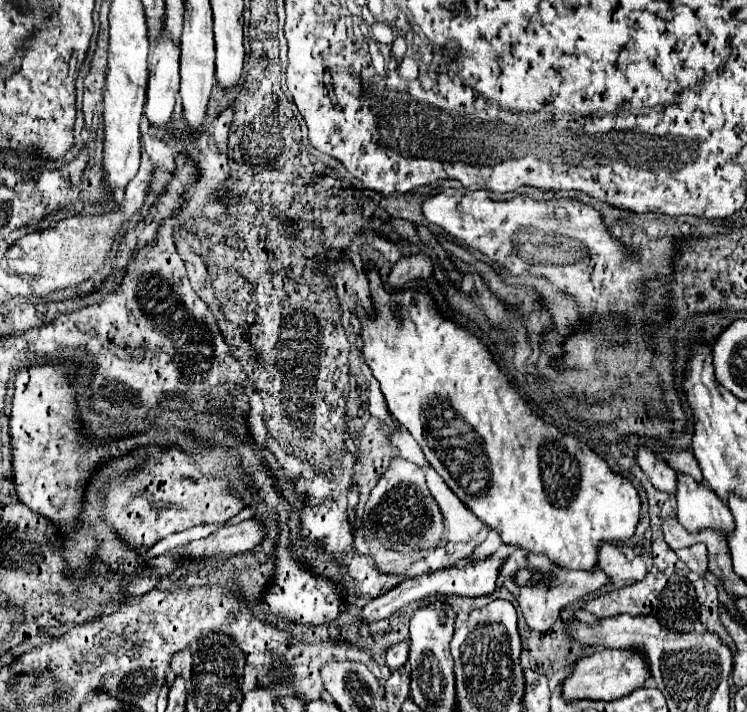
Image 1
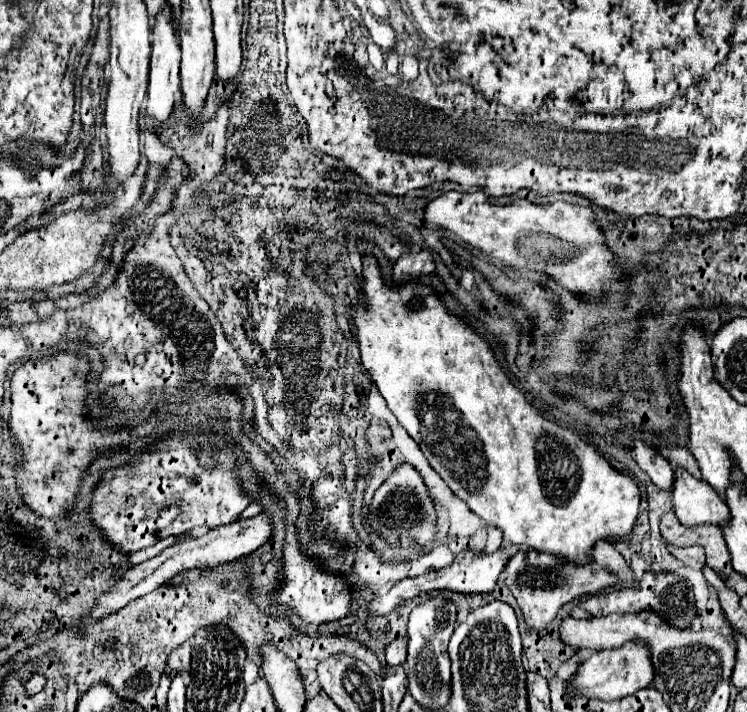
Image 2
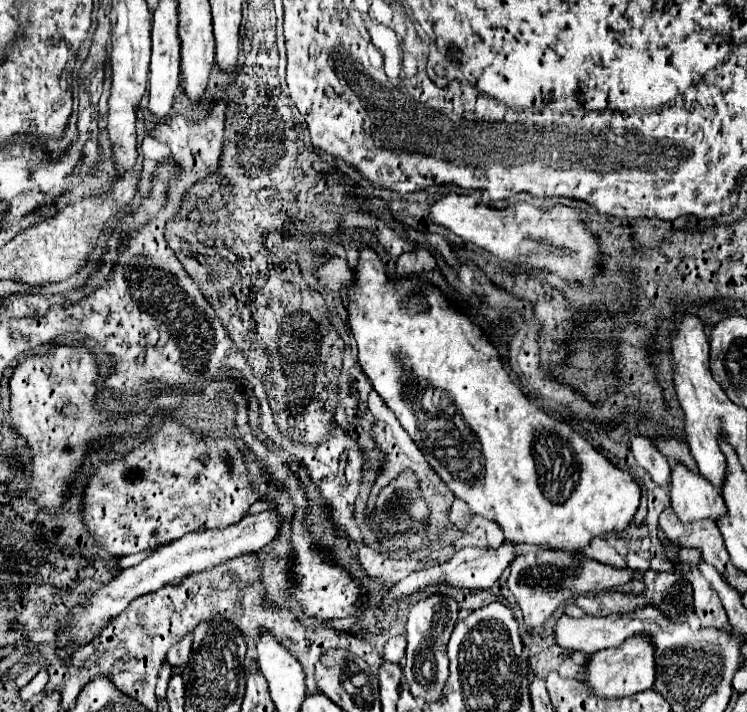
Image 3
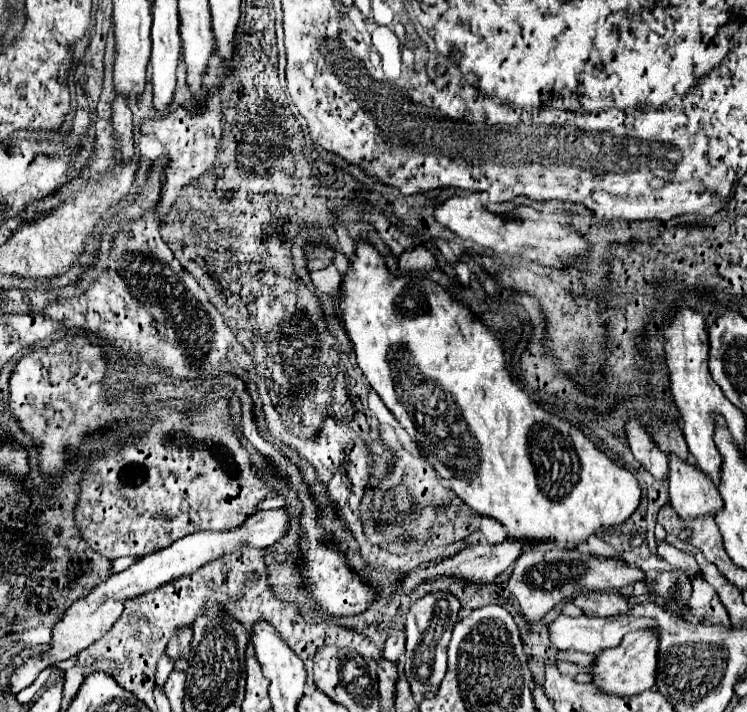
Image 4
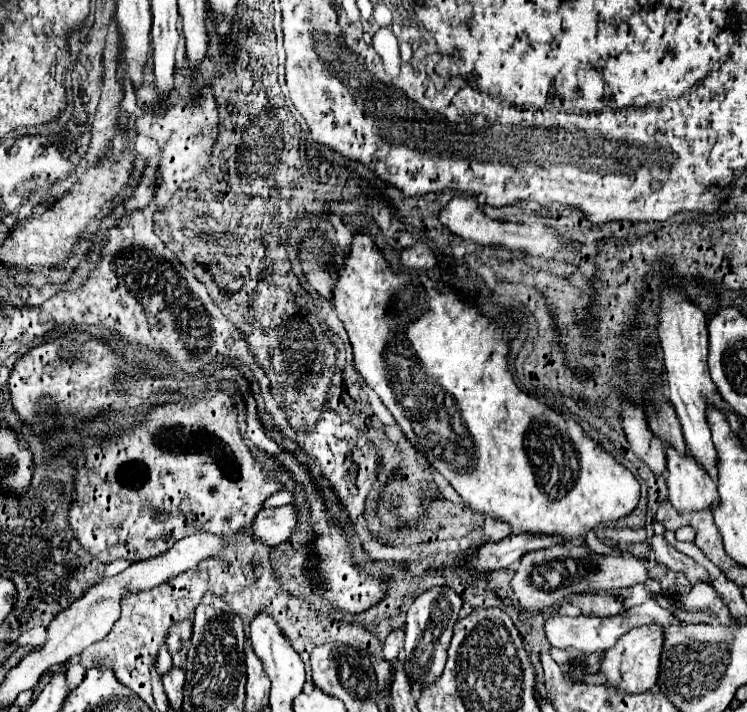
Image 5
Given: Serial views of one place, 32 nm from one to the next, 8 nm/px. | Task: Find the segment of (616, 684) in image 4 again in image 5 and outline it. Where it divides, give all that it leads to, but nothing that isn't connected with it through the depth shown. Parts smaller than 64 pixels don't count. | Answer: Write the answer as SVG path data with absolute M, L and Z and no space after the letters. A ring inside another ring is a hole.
M658 624L634 628L624 634L618 644L602 654L598 674L606 678L604 686L616 688L616 692L624 694L640 694L652 690L658 680L658 666L660 666L660 650L662 650L662 628Z

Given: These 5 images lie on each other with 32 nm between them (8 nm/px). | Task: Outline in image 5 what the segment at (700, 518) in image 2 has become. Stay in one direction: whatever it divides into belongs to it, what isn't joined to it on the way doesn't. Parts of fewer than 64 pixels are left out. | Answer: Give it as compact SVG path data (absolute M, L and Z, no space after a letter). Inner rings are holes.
M668 448L668 500L678 512L702 512L718 504L716 482L708 472L690 456L680 456L676 450Z

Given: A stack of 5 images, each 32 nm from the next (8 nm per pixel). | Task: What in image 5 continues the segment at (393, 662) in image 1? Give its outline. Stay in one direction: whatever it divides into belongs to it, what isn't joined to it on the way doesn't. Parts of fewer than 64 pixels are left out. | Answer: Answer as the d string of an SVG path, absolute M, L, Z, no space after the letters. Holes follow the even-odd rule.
M400 628L400 630L394 630L388 634L388 638L384 642L384 658L390 662L396 660L402 648L404 648L404 630Z

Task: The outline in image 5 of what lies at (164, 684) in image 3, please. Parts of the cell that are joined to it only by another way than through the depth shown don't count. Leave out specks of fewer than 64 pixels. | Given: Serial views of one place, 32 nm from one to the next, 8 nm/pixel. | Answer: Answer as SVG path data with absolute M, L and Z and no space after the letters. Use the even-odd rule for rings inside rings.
M164 643L162 645L162 648L160 648L160 652L156 662L156 668L157 668L157 672L160 677L160 680L162 680L163 676L168 671L170 671L172 666L173 666L172 657L168 652L168 647L166 646L166 643Z

